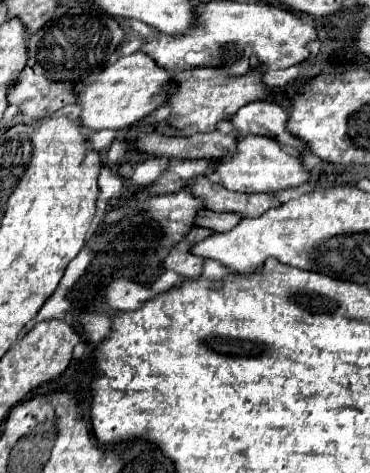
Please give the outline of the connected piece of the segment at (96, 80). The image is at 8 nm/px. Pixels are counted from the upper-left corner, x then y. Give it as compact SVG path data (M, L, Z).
M137 51L125 57L119 57L113 65L107 65L99 73L91 73L87 79L79 81L75 91L79 93L79 103L83 111L79 115L83 127L89 129L125 129L137 123L139 119L153 113L157 107L175 93L177 85L173 75L159 67L147 53Z

